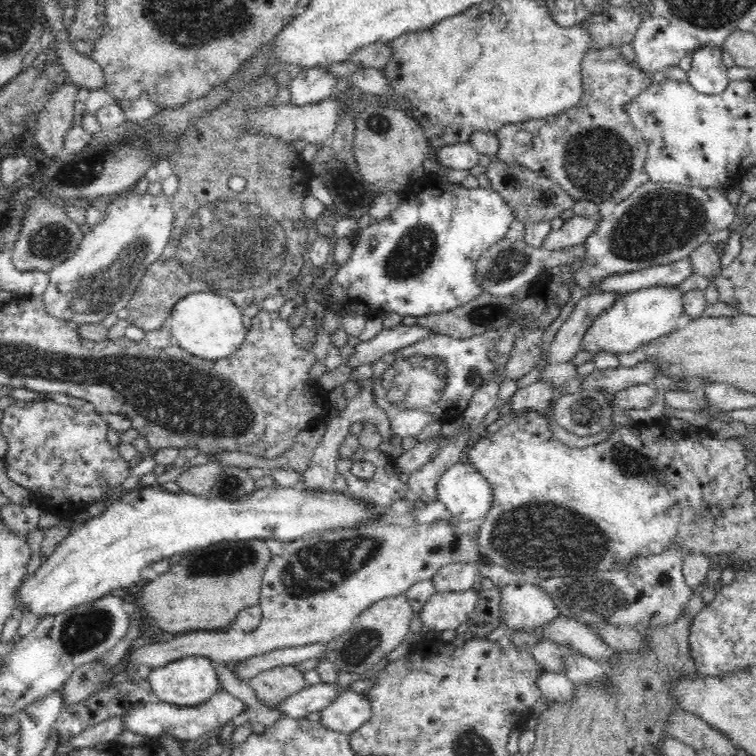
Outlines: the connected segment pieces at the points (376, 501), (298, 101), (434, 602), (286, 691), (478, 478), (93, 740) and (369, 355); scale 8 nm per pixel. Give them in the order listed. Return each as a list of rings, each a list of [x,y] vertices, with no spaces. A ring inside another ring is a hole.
[[[360,449],[351,458],[339,459],[337,472],[342,474],[348,484],[347,494],[358,501],[379,509],[406,498],[408,484],[404,484],[396,473],[393,459],[385,456],[379,449]],[[353,462],[374,464],[374,476],[361,480],[352,474]]]
[[[324,67],[303,69],[288,84],[290,101],[295,106],[318,104],[326,100],[338,84],[338,77]]]
[[[473,589],[460,593],[437,592],[420,610],[422,626],[434,634],[440,634],[443,630],[456,630],[458,626],[467,624],[478,600],[479,592]]]
[[[297,665],[277,666],[259,672],[248,680],[256,697],[268,707],[278,707],[286,698],[300,692],[306,687],[304,673]]]
[[[468,461],[454,464],[440,478],[437,499],[461,525],[477,526],[493,504],[493,491],[486,478]]]
[[[123,715],[107,718],[104,722],[100,722],[100,724],[96,726],[88,726],[88,728],[85,729],[82,734],[76,734],[76,736],[72,736],[68,742],[62,742],[61,744],[66,743],[66,746],[73,746],[75,748],[94,747],[100,743],[110,744],[115,742],[116,738],[122,732],[126,731],[123,723]]]
[[[416,323],[412,326],[399,324],[394,328],[383,328],[376,336],[367,341],[361,341],[355,346],[354,354],[346,363],[353,369],[363,364],[372,364],[388,353],[426,340],[431,333],[430,329]]]

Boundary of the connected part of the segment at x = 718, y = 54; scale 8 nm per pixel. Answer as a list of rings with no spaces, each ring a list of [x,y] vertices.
[[[709,45],[694,52],[691,68],[687,71],[687,80],[698,92],[711,95],[720,94],[723,90],[726,90],[731,78],[728,74],[729,68],[722,63],[723,51],[723,48]]]

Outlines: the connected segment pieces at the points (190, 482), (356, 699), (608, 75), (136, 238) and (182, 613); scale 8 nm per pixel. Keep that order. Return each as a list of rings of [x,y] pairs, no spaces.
[[[208,461],[207,464],[192,466],[186,472],[182,472],[177,477],[176,483],[183,493],[207,496],[222,477],[225,468],[225,465],[220,462]]]
[[[352,690],[341,692],[330,706],[321,710],[323,725],[348,736],[370,720],[372,709],[365,693]]]
[[[607,47],[603,50],[592,50],[582,61],[582,98],[576,107],[561,115],[546,119],[534,119],[524,123],[504,126],[496,132],[500,149],[495,158],[510,165],[522,165],[527,169],[552,179],[562,187],[575,201],[591,200],[596,204],[602,202],[622,202],[639,186],[650,181],[645,169],[648,145],[642,133],[633,126],[627,114],[627,106],[638,94],[645,91],[655,78],[643,70],[630,65],[619,49]]]
[[[132,191],[127,197],[113,197],[102,220],[89,228],[74,255],[47,272],[49,284],[42,298],[44,311],[54,318],[81,325],[100,323],[110,313],[128,308],[146,269],[162,256],[173,222],[171,199],[163,192],[138,195]]]
[[[258,539],[244,541],[222,541],[196,552],[183,554],[182,560],[172,564],[168,572],[148,581],[142,588],[138,602],[144,612],[154,620],[154,624],[164,632],[185,634],[193,631],[220,632],[230,628],[237,614],[250,606],[259,605],[262,578],[272,554],[264,542]]]

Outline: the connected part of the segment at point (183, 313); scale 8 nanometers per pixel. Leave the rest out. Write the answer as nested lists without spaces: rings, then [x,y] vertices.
[[[211,292],[187,294],[173,306],[171,333],[174,344],[204,360],[228,358],[244,342],[248,328],[242,321],[242,310],[232,299]]]

